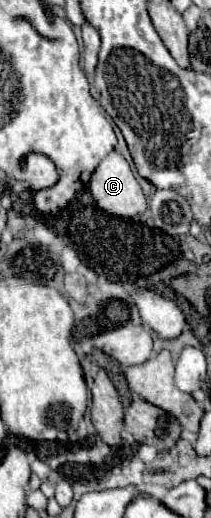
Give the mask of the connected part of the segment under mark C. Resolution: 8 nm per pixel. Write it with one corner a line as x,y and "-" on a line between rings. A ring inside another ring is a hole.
112,151
92,173
90,195
100,209
124,219
134,219
148,207
142,187
118,151

